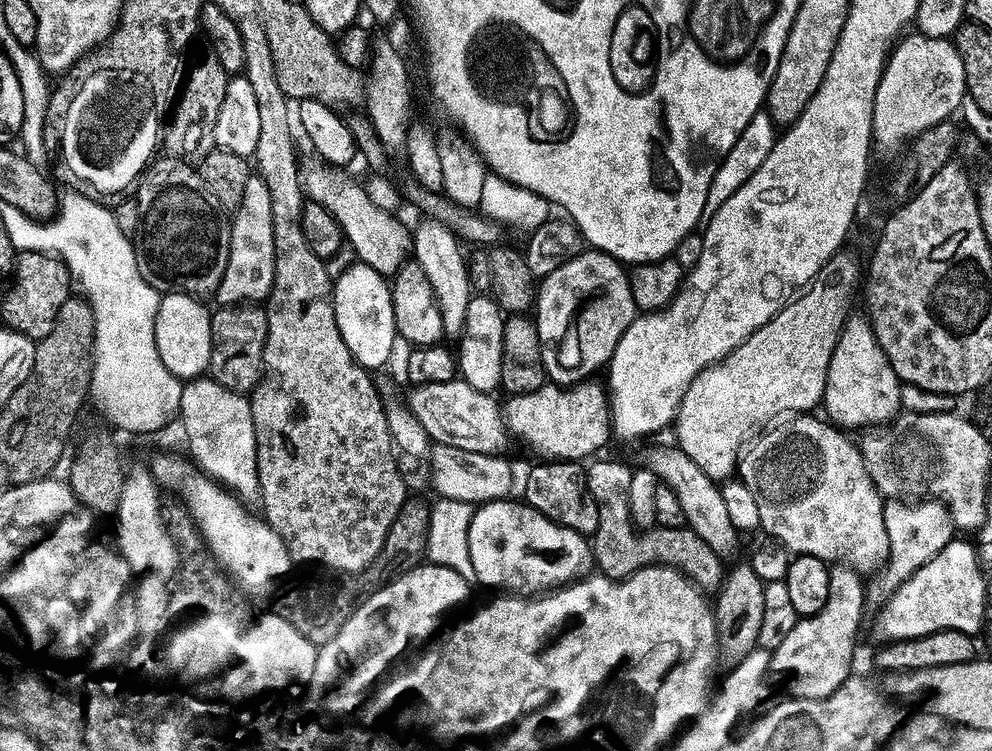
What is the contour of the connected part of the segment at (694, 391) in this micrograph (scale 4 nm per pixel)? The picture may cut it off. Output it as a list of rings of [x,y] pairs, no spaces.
[[[837,254],[812,281],[807,291],[797,296],[766,327],[753,334],[722,363],[715,364],[712,369],[703,372],[686,392],[674,425],[674,433],[676,432],[677,438],[680,439],[678,447],[715,482],[731,481],[737,475],[742,459],[741,449],[745,447],[744,439],[759,424],[767,425],[789,414],[812,414],[817,411],[816,407],[819,409],[823,405],[830,362],[844,332],[844,325],[848,323],[853,311],[852,299],[856,296],[856,287],[859,284],[861,287],[862,284],[862,268],[860,272],[859,262],[852,256],[844,255]]]

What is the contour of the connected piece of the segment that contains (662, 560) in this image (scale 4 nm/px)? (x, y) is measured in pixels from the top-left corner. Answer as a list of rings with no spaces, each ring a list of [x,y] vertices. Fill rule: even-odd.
[[[597,459],[595,462],[589,463],[586,468],[588,489],[598,506],[598,530],[591,541],[591,545],[592,558],[599,575],[609,576],[612,580],[629,580],[631,576],[638,574],[644,568],[654,568],[657,566],[677,568],[705,593],[719,593],[720,589],[724,587],[726,579],[725,561],[698,534],[692,532],[687,526],[682,528],[661,528],[657,526],[652,531],[640,531],[632,520],[631,514],[630,488],[631,478],[634,473],[633,469],[628,469],[626,465],[619,464],[616,460],[599,460]]]

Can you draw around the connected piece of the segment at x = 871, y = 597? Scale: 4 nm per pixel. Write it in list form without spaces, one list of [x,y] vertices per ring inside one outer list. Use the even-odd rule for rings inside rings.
[[[888,502],[884,505],[887,533],[890,534],[891,554],[887,563],[875,573],[866,586],[867,603],[874,608],[884,607],[889,597],[901,588],[918,570],[952,544],[956,527],[948,508],[940,502]],[[910,504],[916,504],[914,506]]]

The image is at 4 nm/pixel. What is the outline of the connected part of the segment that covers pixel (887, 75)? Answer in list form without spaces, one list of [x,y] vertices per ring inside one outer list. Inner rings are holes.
[[[905,35],[895,45],[878,86],[872,139],[879,155],[881,152],[884,156],[899,157],[919,136],[939,124],[949,123],[968,96],[965,67],[955,43],[951,39],[913,35]]]

